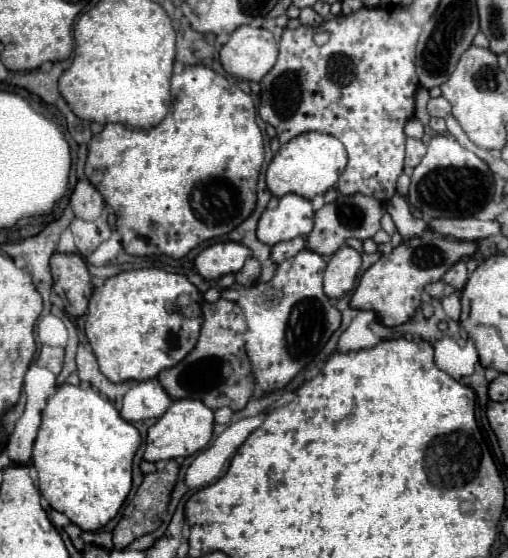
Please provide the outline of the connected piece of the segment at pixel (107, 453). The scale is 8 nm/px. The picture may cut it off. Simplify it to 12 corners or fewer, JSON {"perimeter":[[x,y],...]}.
{"perimeter":[[61,384],[33,446],[41,496],[81,530],[113,520],[141,435]]}

